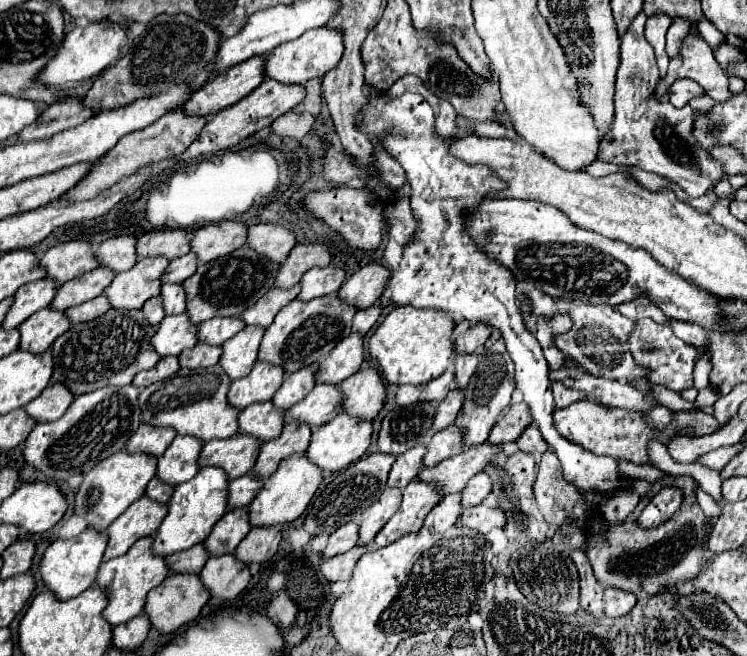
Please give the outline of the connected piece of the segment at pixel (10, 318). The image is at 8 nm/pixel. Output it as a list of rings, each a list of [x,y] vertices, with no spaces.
[[[39,279],[33,283],[23,285],[17,293],[15,293],[15,303],[9,309],[3,327],[5,329],[13,329],[19,327],[29,315],[37,313],[39,309],[45,309],[51,305],[55,293],[57,293],[59,285],[57,281],[47,281],[47,279]]]

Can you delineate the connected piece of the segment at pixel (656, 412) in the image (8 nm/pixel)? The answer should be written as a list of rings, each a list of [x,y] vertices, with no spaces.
[[[659,405],[659,407],[651,409],[649,413],[645,413],[645,417],[649,419],[649,425],[651,425],[651,427],[655,427],[655,429],[665,429],[665,427],[669,425],[671,417],[673,417],[673,411],[667,409],[667,407],[663,407],[663,405]]]

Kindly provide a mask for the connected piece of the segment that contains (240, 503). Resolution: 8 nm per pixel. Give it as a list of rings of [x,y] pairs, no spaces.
[[[247,473],[243,477],[237,477],[229,483],[229,507],[245,507],[249,505],[249,501],[253,501],[253,497],[261,491],[263,481],[257,481],[257,477],[253,477],[253,473]]]

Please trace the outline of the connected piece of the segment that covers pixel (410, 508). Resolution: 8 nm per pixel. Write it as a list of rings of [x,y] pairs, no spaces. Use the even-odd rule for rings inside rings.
[[[417,479],[413,483],[409,483],[403,489],[403,493],[405,493],[403,505],[389,519],[389,523],[379,531],[379,535],[373,541],[375,547],[385,547],[403,535],[417,533],[423,527],[427,513],[443,499],[441,489],[437,489],[435,485],[429,485],[425,481],[417,481]]]

